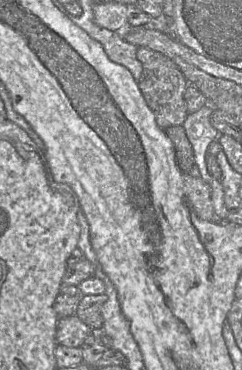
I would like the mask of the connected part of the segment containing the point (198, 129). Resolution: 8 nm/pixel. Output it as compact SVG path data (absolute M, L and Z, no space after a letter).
M206 104L198 111L188 114L182 125L192 145L195 163L198 166L202 179L210 176L206 164L207 151L209 145L214 140L217 140L220 134L212 126L210 120L214 109L214 106Z

